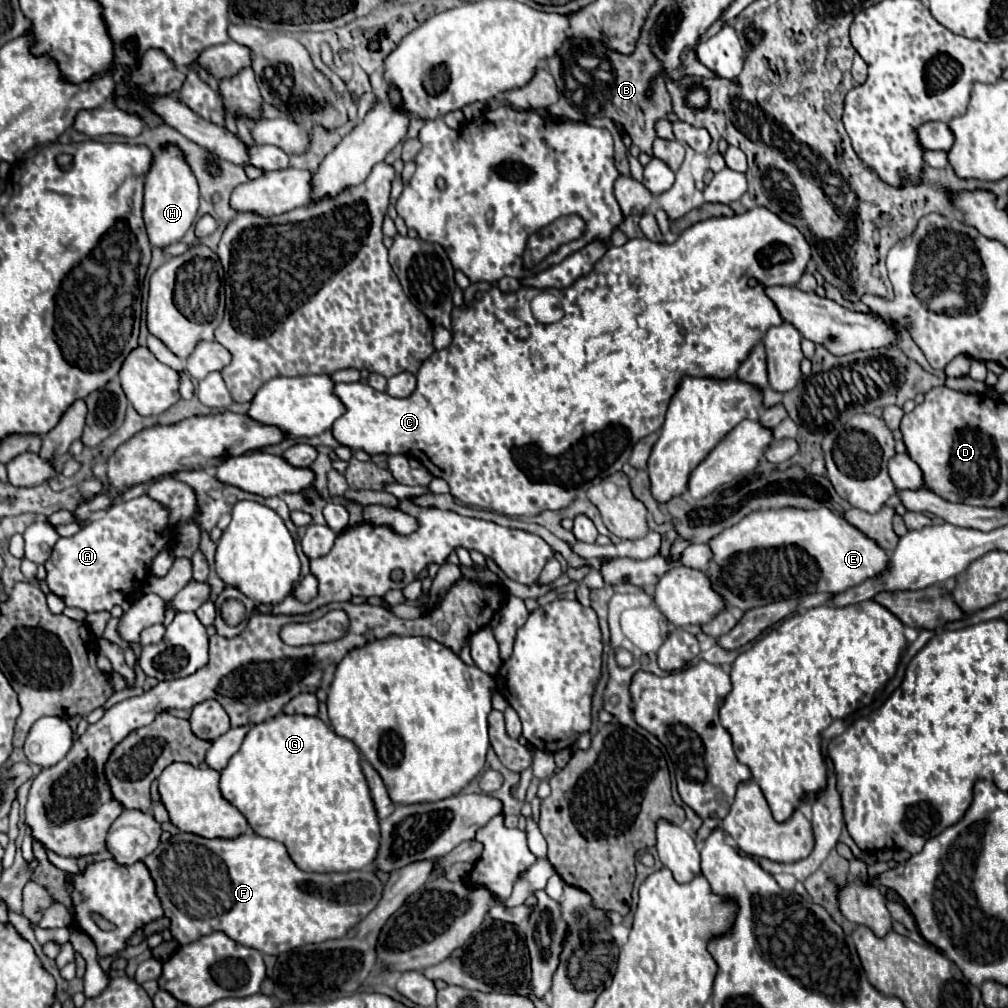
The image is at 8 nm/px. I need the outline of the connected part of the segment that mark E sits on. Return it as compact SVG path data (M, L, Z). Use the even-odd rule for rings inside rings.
M781 507L773 511L753 511L745 515L739 523L727 527L719 535L707 541L713 557L703 571L709 575L713 591L721 595L727 607L737 607L741 611L755 609L767 603L775 603L781 599L797 599L801 595L811 593L841 593L857 583L879 575L887 563L887 553L877 547L871 539L867 539L861 531L849 525L841 515L829 511L827 507L819 507L817 511L801 511L795 507Z

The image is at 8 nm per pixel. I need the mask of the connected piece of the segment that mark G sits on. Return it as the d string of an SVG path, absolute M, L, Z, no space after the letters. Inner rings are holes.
M281 713L265 723L253 725L241 749L221 771L219 789L221 795L241 811L257 835L281 841L301 871L355 871L369 867L377 857L379 819L361 771L359 751L349 739L335 735L319 717Z

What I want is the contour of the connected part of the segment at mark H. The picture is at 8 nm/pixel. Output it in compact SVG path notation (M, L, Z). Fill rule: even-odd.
M169 145L157 153L149 173L145 175L145 199L143 199L143 221L151 247L167 247L183 239L187 229L193 225L199 209L199 187L191 169L183 161L177 147Z

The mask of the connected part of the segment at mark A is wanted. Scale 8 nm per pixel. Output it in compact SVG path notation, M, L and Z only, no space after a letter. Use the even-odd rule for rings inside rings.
M147 495L117 503L107 509L103 519L91 521L73 537L61 537L45 563L49 589L65 599L67 607L79 607L85 613L111 611L129 595L135 595L149 577L151 561L161 549L173 545L173 533L167 525L167 509Z

